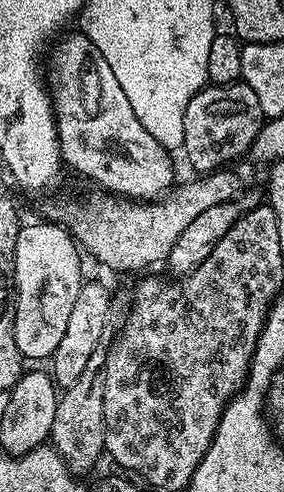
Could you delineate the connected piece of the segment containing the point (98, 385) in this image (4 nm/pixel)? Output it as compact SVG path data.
M101 354L92 357L92 361L88 361L88 369L84 369L84 373L80 373L76 385L65 388L57 396L58 404L54 410L52 417L52 429L50 430L49 442L58 450L60 457L69 465L71 472L83 473L82 471L90 471L98 463L98 458L103 458L106 450L106 426L104 425L104 381L106 380L106 372L104 370L104 359Z

